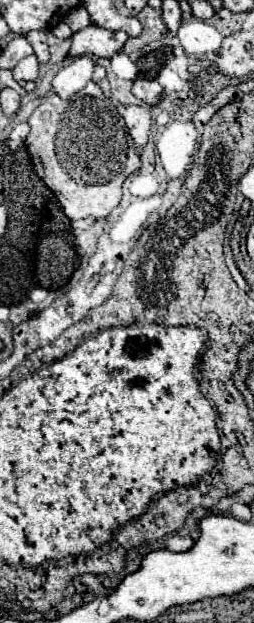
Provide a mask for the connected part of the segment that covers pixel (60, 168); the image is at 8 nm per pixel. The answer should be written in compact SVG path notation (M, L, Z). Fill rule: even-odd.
M88 81L72 99L60 99L56 93L48 95L28 123L32 129L26 147L34 169L58 197L68 219L102 219L118 207L122 201L122 183L130 173L140 169L140 157L128 135L124 117L98 83Z

